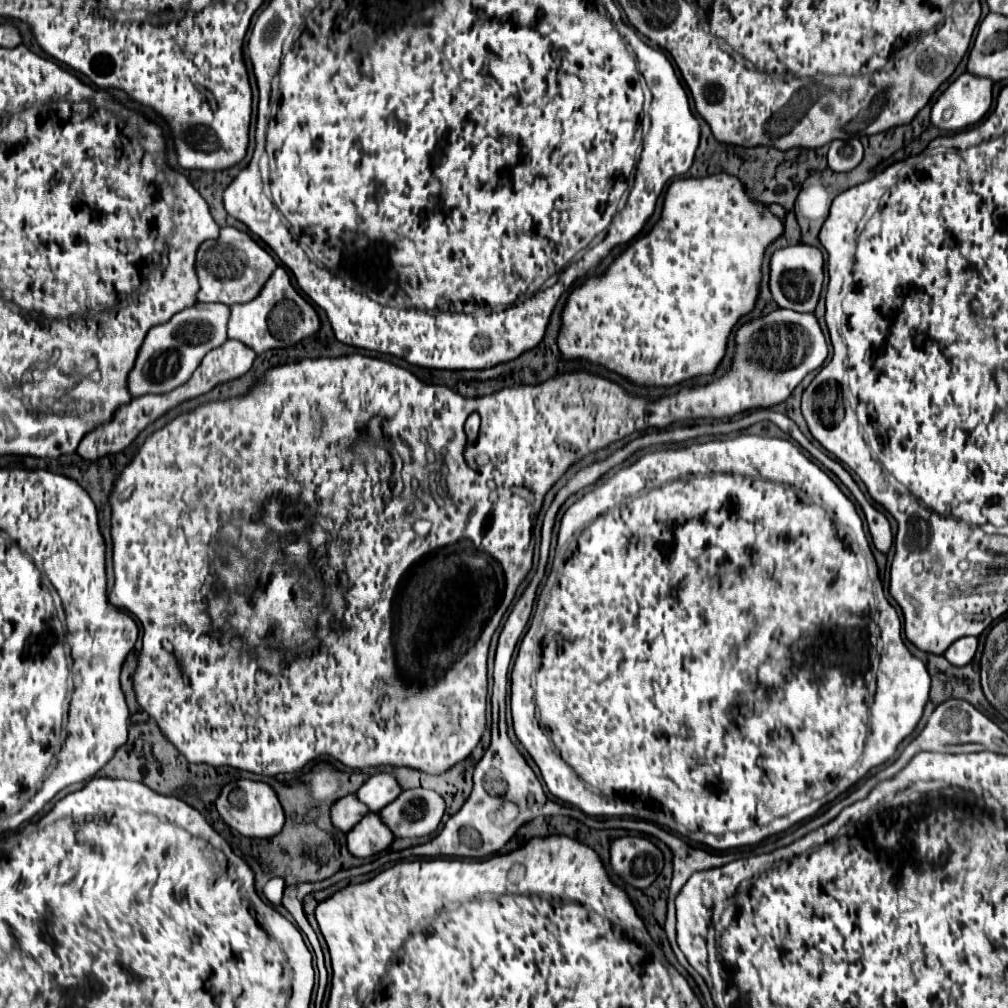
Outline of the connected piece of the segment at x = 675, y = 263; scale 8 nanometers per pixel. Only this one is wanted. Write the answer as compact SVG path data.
M719 172L707 178L679 178L673 180L665 192L665 200L663 200L663 210L661 210L661 218L657 220L657 224L643 234L641 238L637 238L631 246L627 246L619 256L613 258L611 266L601 274L601 276L591 276L587 278L579 288L575 288L561 312L561 328L559 328L559 336L557 336L557 346L561 352L563 360L585 360L591 364L599 364L609 372L615 372L623 378L627 378L629 382L637 384L637 386L645 386L645 388L659 388L659 386L675 386L681 384L685 380L691 378L699 378L699 376L709 376L717 370L719 362L725 356L727 350L727 342L729 342L729 334L733 330L733 326L755 308L755 302L759 298L759 290L761 290L761 280L763 280L763 256L765 250L769 248L771 242L775 242L777 238L781 238L785 232L783 220L779 220L767 204L751 200L745 192L743 182L737 176L731 176L727 172Z

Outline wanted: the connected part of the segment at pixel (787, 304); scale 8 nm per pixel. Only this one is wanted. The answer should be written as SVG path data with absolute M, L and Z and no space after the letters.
M797 244L781 248L771 258L771 280L769 288L773 294L773 300L779 304L779 308L789 308L795 312L813 312L821 288L823 288L823 254L815 246Z

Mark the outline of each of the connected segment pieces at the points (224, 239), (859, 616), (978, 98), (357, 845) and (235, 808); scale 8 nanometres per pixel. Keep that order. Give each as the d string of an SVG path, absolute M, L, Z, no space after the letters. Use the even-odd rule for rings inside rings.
M221 228L219 240L207 240L199 252L197 252L197 276L201 290L197 294L199 302L221 302L227 306L243 304L259 296L261 288L269 280L269 276L275 272L277 262L271 258L269 252L265 252L257 240L253 240L247 232L235 230L235 228ZM217 256L217 266L211 262L211 258Z
M741 434L733 436L733 438L725 438L725 440L711 440L711 442L705 442L705 444L691 444L687 448L649 452L643 458L639 458L633 466L621 468L615 476L605 480L601 486L592 488L575 504L572 504L561 519L557 541L552 569L537 597L538 601L531 618L530 627L525 638L523 638L523 642L521 642L521 646L519 646L519 656L517 656L515 668L511 672L511 712L513 712L515 734L517 734L519 742L527 748L531 758L537 762L549 792L557 800L571 804L571 806L577 806L579 810L583 810L589 816L631 816L631 818L649 820L653 824L667 826L669 830L675 830L675 832L679 832L679 834L683 834L691 840L707 844L709 848L715 848L715 850L754 846L771 835L786 832L800 821L813 817L821 807L833 802L839 795L845 793L847 788L851 788L855 782L859 782L871 768L877 768L883 762L887 762L889 758L893 758L897 746L915 730L917 722L921 720L923 706L929 700L929 674L927 674L925 664L919 658L915 658L901 640L899 616L884 593L883 584L878 574L878 566L855 505L839 490L839 486L827 476L826 472L819 466L815 466L815 463L809 460L789 440ZM845 584L853 584L853 588L845 590L843 588ZM811 644L815 644L815 666L813 666L813 662L811 662L811 666L805 666L805 658L803 658L803 666L801 666L801 658L797 656L799 648L801 646L807 648ZM561 750L571 750L569 762L561 756Z
M963 72L935 102L931 110L933 126L941 130L961 130L977 124L993 102L993 82Z
M369 812L363 820L347 834L347 848L357 858L379 854L393 842L393 832L385 826L379 814Z
M235 780L223 786L221 796L217 798L217 810L231 828L249 838L271 838L283 828L285 822L285 814L275 790L269 784L255 780Z

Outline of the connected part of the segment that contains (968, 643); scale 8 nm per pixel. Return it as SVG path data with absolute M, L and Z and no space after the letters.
M967 636L955 641L945 652L945 658L953 664L953 666L962 667L973 660L973 656L978 648L978 638Z

